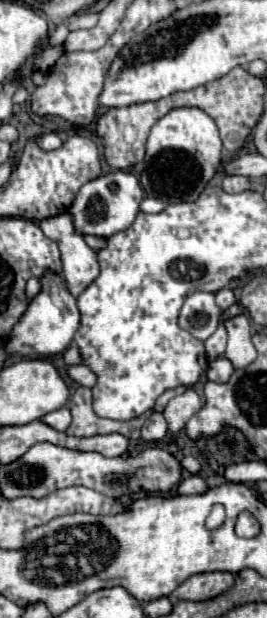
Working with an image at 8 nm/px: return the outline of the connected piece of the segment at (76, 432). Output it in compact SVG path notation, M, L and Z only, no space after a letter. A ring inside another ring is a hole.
M78 387L70 399L72 423L68 427L70 437L94 437L94 435L108 435L120 433L124 435L124 421L100 419L92 411L92 391L88 387Z

